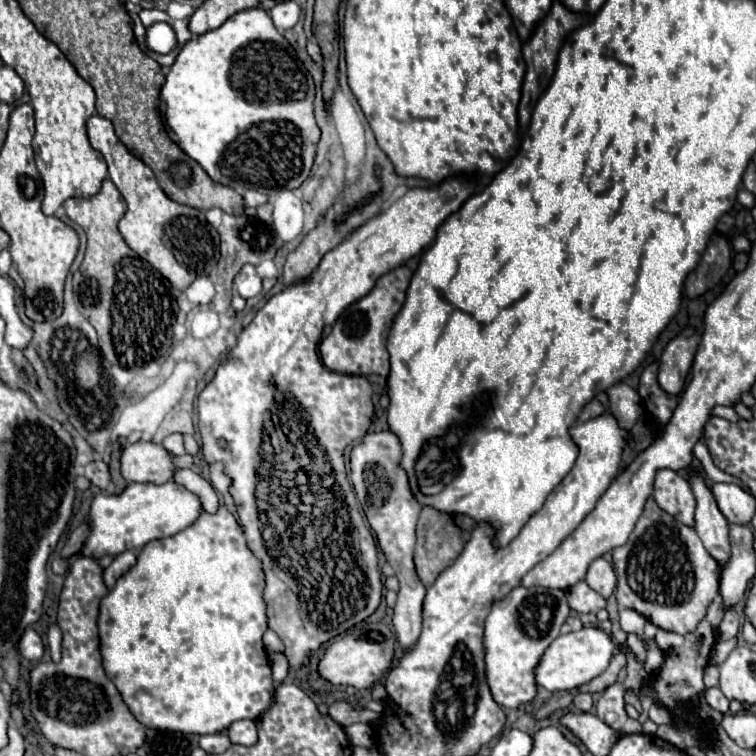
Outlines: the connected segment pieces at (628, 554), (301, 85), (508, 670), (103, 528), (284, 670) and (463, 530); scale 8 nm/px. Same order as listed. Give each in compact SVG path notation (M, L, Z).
M648 497L644 513L640 515L628 543L616 547L612 555L618 577L618 605L642 613L660 629L680 635L692 633L718 595L716 559L704 549L694 527L676 521L672 515L662 511L652 497Z
M246 9L246 11L234 13L218 29L212 29L208 33L202 33L202 35L190 39L180 49L174 65L170 67L170 73L166 75L166 81L164 81L162 89L160 89L160 97L164 97L164 101L166 101L166 123L174 133L174 143L188 157L198 161L202 165L202 169L210 175L212 181L222 183L226 187L232 187L238 193L244 193L248 189L256 189L256 191L260 191L264 195L274 195L280 189L298 189L304 183L304 179L308 177L312 161L314 161L316 145L318 145L318 139L320 139L320 129L318 129L318 125L314 121L314 113L312 113L314 83L312 83L312 77L306 71L306 67L302 65L302 61L296 57L296 51L292 49L292 45L284 39L282 33L278 33L278 29L272 25L272 19L268 17L268 13L264 9Z
M514 587L504 599L496 601L484 621L484 665L486 681L494 701L504 709L516 709L532 703L536 697L534 669L548 645L560 635L560 627L568 617L566 591L524 589Z
M168 481L164 485L136 485L130 483L118 495L96 495L90 505L90 535L84 541L82 553L92 559L100 559L104 555L118 555L124 551L138 551L148 541L170 537L196 521L202 513L200 499Z
M275 653L270 656L272 678L276 684L282 683L288 675L289 663L284 653Z
M424 507L418 519L418 527L416 527L416 549L414 549L414 565L416 565L416 573L420 577L420 581L428 587L432 585L432 581L436 581L436 577L448 567L452 565L452 561L456 561L456 557L462 553L462 545L468 541L470 533L474 529L474 521L468 515L448 515L442 513L434 507Z

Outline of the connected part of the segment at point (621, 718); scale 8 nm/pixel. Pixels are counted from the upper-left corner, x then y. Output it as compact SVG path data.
M624 683L610 685L596 701L596 715L607 723L612 729L616 729L620 735L630 735L630 733L640 733L642 723L638 719L630 719L626 709L624 709Z

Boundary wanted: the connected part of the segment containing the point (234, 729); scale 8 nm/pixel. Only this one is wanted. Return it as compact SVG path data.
M250 719L234 721L234 723L228 727L228 737L230 737L232 743L238 743L238 745L254 745L254 743L258 741L256 723L250 721Z

